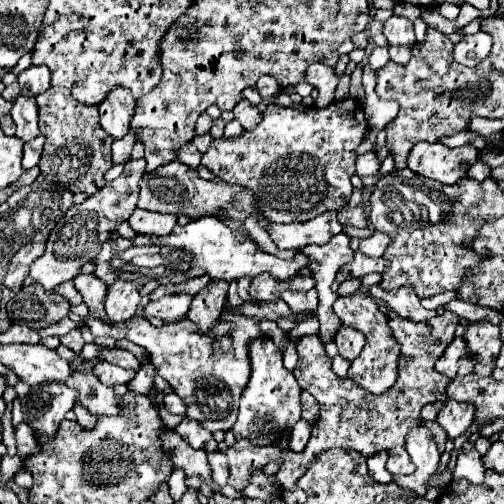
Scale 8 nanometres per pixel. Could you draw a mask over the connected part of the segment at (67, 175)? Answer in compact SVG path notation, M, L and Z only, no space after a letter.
M53 86L47 92L39 94L39 128L47 138L43 148L43 158L39 162L41 174L55 186L71 188L73 194L85 192L95 194L103 188L103 176L111 168L111 144L107 132L99 126L97 106L83 106L73 102L71 94L65 88Z

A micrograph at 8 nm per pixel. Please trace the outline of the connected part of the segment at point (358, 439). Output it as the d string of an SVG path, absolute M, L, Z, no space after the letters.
M393 310L387 312L387 324L391 328L391 336L399 342L401 354L397 364L397 382L385 392L385 394L369 394L363 388L357 388L355 382L343 380L333 374L331 370L331 358L325 352L325 344L317 336L303 336L297 346L299 362L293 370L299 386L315 396L319 402L319 420L313 424L311 440L305 448L305 452L295 454L291 450L279 450L277 446L259 448L251 446L247 440L235 442L231 448L225 446L225 442L219 444L219 450L229 458L229 486L235 490L243 490L251 478L251 474L271 460L281 458L283 464L279 466L275 478L285 490L297 490L295 482L305 474L309 462L315 458L315 454L321 454L323 450L343 446L353 448L361 452L365 458L373 456L377 450L389 450L391 446L403 446L405 436L411 428L421 424L421 408L429 402L445 402L447 398L447 382L449 378L439 374L435 370L435 362L443 354L443 350L453 340L453 332L459 324L459 316L453 312L443 312L437 318L431 318L427 322L411 322L407 318L401 318Z

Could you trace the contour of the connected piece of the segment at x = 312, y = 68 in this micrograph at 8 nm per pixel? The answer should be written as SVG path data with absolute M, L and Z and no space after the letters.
M309 64L305 70L305 82L309 82L311 86L317 88L319 96L315 100L315 106L329 106L329 102L333 102L333 92L337 88L339 78L335 76L331 66L325 64Z

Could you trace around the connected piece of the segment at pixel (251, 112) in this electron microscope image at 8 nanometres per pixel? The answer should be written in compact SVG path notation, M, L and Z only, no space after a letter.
M247 100L239 102L233 110L235 114L235 120L239 120L239 124L245 128L245 130L251 130L251 126L257 126L259 124L259 118L263 116L255 106L251 106Z

